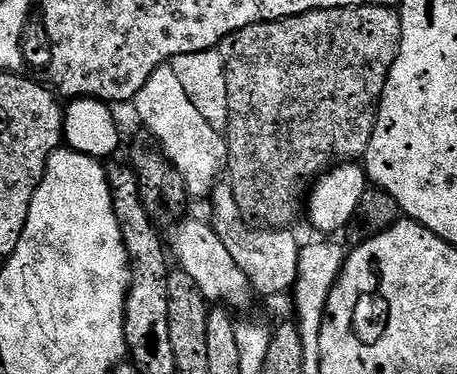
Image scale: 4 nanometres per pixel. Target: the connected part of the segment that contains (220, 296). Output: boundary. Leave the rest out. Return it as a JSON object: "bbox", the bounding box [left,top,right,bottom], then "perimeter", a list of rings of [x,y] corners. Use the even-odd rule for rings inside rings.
{"bbox":[170,218,254,312],"perimeter":[[[188,218],[185,222],[178,223],[172,234],[172,242],[170,238],[170,250],[173,255],[176,253],[180,257],[179,269],[194,278],[202,297],[209,303],[223,304],[236,312],[251,304],[254,291],[248,283],[246,272],[242,272],[242,268],[234,264],[234,256],[226,252],[226,244],[222,244],[218,232],[207,221],[199,222],[196,218]]]}

